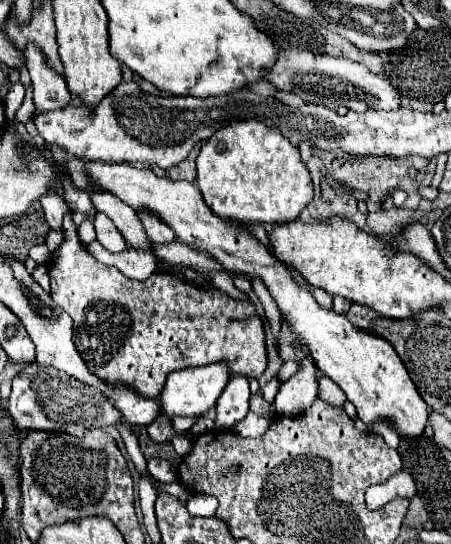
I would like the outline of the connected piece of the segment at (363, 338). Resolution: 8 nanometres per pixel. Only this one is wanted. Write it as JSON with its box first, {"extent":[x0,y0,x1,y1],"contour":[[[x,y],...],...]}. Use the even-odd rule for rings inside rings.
{"extent":[67,157,429,437],"contour":[[[69,157],[67,171],[71,173],[77,187],[83,191],[91,191],[91,181],[101,183],[107,191],[117,195],[135,211],[151,211],[161,221],[165,221],[183,243],[189,243],[193,249],[209,253],[217,263],[235,275],[245,275],[249,279],[257,277],[265,283],[271,297],[275,299],[283,321],[295,333],[293,347],[301,347],[309,353],[319,373],[327,375],[335,381],[347,395],[347,399],[355,405],[357,415],[363,423],[373,425],[381,417],[391,417],[395,421],[395,431],[401,437],[417,437],[423,433],[427,425],[429,407],[421,399],[415,383],[411,381],[405,365],[401,363],[393,345],[379,335],[369,335],[369,331],[357,331],[349,323],[345,315],[335,313],[333,309],[323,309],[315,297],[303,289],[291,273],[261,245],[249,231],[245,223],[237,223],[235,219],[221,219],[209,211],[207,203],[201,199],[201,191],[195,189],[189,181],[173,181],[167,177],[157,177],[151,169],[133,169],[127,163],[109,165],[97,161],[81,161],[77,157]]]}

